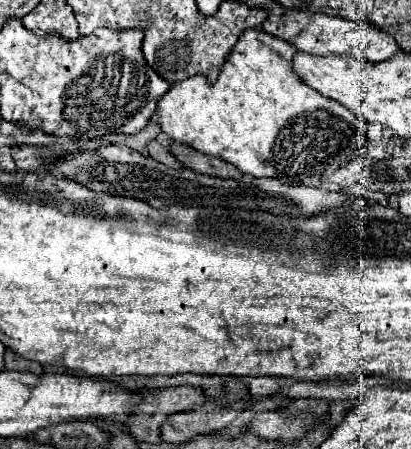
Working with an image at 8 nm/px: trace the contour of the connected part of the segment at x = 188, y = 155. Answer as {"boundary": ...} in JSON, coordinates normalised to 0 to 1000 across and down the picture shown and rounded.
{"boundary":[[[414,318],[414,332],[453,376],[467,376],[477,385],[511,390],[511,394],[540,394],[540,399],[569,399],[569,403],[589,399],[589,385],[569,367],[560,367],[550,359],[535,359],[530,350],[491,345],[491,341],[472,336],[453,323],[438,323],[438,318],[428,318],[428,323]]]}

